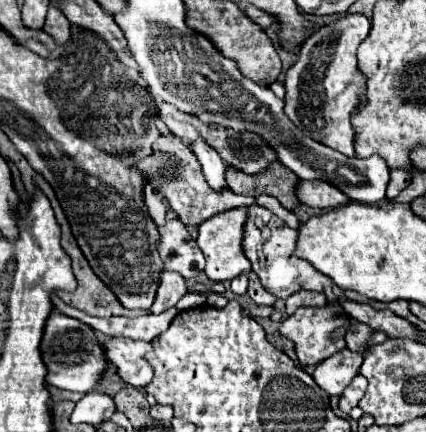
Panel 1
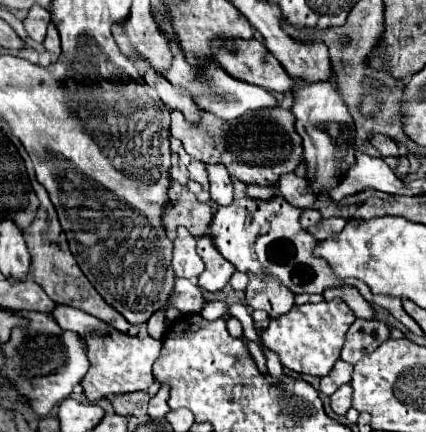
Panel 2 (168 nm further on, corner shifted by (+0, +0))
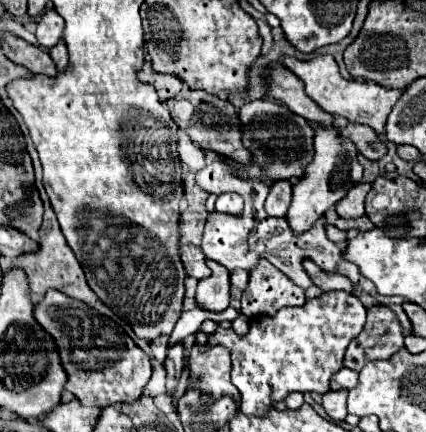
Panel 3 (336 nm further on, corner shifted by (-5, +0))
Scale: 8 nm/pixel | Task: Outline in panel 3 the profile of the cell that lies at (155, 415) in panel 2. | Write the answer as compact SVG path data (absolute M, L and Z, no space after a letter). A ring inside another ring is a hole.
M177 342L169 352L165 360L165 370L167 370L167 392L175 394L175 386L179 382L179 376L183 372L183 344Z

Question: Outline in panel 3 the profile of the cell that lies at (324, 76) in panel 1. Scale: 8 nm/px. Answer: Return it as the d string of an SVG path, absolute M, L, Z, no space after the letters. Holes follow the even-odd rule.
M317 128L315 132L315 158L307 166L307 174L293 186L293 202L287 210L287 222L295 236L305 234L311 226L363 176L363 168L357 162L357 148L353 142L339 136L339 128Z

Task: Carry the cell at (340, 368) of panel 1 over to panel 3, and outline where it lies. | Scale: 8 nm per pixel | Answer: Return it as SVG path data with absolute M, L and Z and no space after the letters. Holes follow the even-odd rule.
M341 368L337 374L331 376L331 390L351 390L355 384L357 384L357 378L359 374L353 372L353 370L347 370L347 368Z

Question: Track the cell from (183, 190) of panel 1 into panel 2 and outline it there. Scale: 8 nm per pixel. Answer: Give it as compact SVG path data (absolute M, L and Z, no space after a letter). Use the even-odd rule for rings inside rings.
M302 210L300 214L300 222L302 222L302 228L308 228L308 226L314 226L320 222L320 212L318 210Z

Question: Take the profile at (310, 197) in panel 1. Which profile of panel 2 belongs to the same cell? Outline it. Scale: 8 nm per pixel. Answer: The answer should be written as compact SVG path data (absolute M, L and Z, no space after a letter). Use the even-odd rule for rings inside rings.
M266 108L224 122L218 116L203 111L200 122L188 122L180 110L172 110L170 134L184 144L184 150L206 164L224 164L232 178L248 184L276 184L280 194L296 208L312 208L318 194L310 194L310 182L296 176L294 170L302 160L302 140L294 130L294 116L284 108Z

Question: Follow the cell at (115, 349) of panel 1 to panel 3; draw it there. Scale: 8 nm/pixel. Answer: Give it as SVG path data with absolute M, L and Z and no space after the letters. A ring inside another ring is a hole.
M47 290L43 300L35 304L35 320L43 326L43 330L47 330L47 334L51 334L51 338L55 338L55 346L59 346L59 358L63 362L63 370L67 370L65 390L75 394L75 398L81 404L105 408L117 402L135 402L141 396L143 386L151 378L149 356L141 348L137 348L135 342L125 332L121 332L121 326L117 326L113 320L101 316L97 310L75 298L63 296L57 290Z

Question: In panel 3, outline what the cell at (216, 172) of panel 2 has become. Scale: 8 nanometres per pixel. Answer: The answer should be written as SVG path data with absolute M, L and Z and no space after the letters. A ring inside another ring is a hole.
M221 194L217 198L215 210L223 214L243 214L243 198L239 194Z

